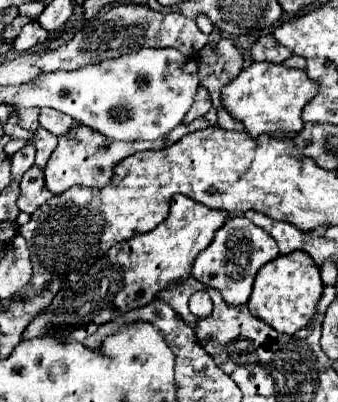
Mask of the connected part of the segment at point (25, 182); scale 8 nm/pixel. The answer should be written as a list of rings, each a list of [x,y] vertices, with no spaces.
[[[31,166],[23,178],[21,178],[21,194],[19,194],[19,210],[33,214],[43,202],[47,202],[49,198],[53,198],[53,192],[47,190],[45,186],[45,176],[43,176],[43,168],[39,166]]]

